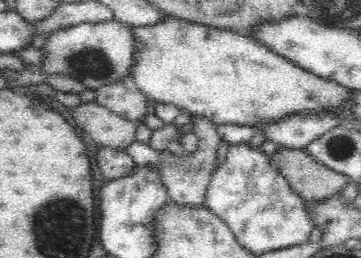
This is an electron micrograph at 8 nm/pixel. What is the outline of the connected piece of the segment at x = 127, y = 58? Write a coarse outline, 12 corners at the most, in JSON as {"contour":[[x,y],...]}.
{"contour":[[114,19],[54,31],[39,47],[46,76],[91,90],[121,82],[134,34]]}

